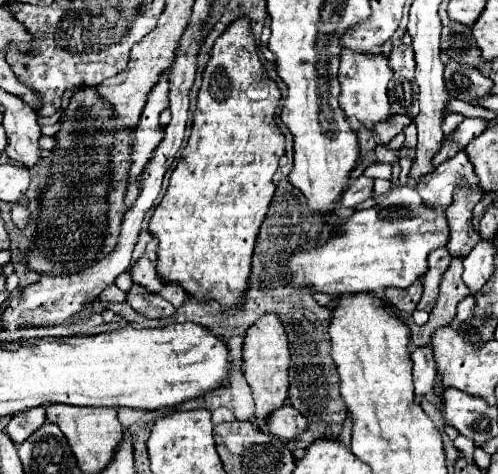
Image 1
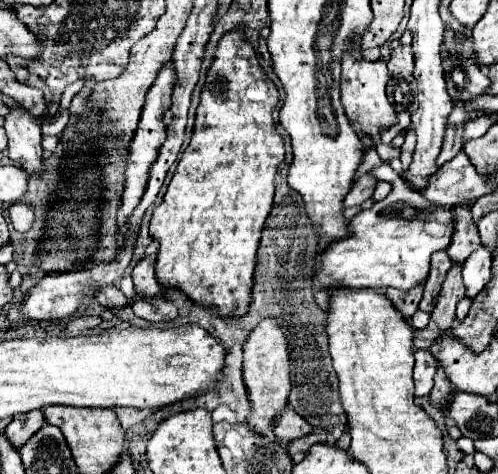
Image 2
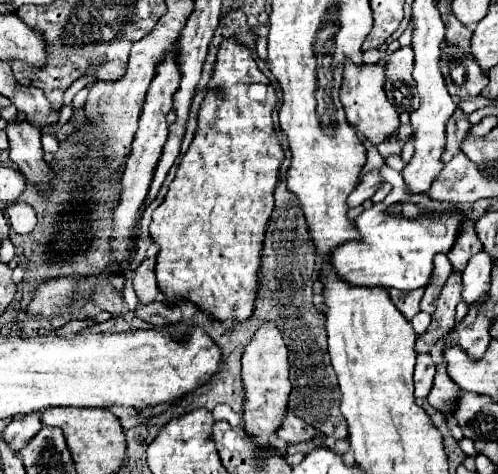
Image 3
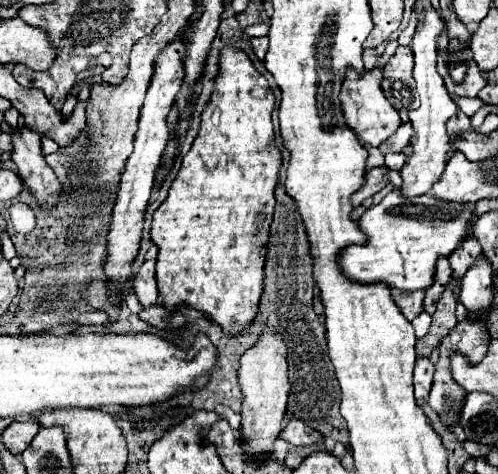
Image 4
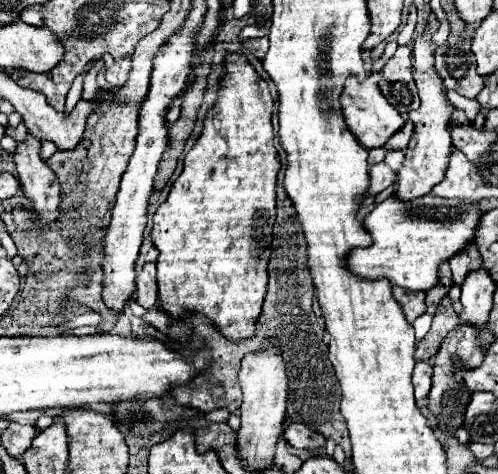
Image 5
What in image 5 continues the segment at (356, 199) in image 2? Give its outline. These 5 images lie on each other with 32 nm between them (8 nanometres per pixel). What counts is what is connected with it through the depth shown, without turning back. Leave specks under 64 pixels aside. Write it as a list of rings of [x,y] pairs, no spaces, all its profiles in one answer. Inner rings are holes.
[[[384,162],[374,164],[370,168],[370,196],[376,196],[382,190],[386,190],[388,186],[392,186],[394,178],[396,178],[396,174],[390,166],[386,166]]]

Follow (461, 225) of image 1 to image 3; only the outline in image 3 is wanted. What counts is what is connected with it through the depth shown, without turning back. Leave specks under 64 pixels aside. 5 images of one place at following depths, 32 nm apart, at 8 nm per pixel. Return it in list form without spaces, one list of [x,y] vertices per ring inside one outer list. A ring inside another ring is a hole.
[[[470,218],[464,220],[464,228],[462,228],[462,234],[458,236],[456,240],[456,246],[452,248],[452,252],[448,252],[448,260],[452,264],[452,268],[456,268],[456,272],[464,272],[464,264],[468,264],[468,260],[482,250],[482,244],[476,236],[476,230],[474,230],[474,222]]]

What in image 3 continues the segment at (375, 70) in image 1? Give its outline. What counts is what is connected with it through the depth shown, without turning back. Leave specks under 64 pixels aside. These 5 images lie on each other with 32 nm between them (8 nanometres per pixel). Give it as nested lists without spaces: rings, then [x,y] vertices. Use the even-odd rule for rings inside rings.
[[[352,62],[344,64],[344,80],[342,80],[342,90],[340,90],[340,102],[346,112],[346,120],[350,126],[358,130],[358,134],[378,146],[384,142],[390,134],[394,134],[400,126],[400,118],[396,108],[388,102],[384,94],[384,66],[374,64],[374,66],[354,66]]]

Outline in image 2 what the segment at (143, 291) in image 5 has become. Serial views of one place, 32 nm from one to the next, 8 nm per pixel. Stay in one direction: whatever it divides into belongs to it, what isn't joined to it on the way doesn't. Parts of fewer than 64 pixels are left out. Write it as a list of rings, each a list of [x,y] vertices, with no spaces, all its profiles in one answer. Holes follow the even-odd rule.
[[[144,256],[132,268],[132,280],[134,280],[134,288],[136,288],[138,296],[144,296],[144,298],[160,298],[162,296],[162,288],[154,274],[154,264],[156,264],[156,256]]]

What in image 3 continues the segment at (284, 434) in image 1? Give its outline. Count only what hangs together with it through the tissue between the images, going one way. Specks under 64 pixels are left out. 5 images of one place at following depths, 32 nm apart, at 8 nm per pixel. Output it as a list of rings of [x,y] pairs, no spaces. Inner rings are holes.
[[[290,410],[286,412],[286,418],[280,426],[280,430],[276,432],[278,438],[286,440],[288,444],[298,444],[298,442],[308,442],[314,440],[320,432],[312,426],[308,426],[304,420],[300,420],[298,416],[294,416]]]

